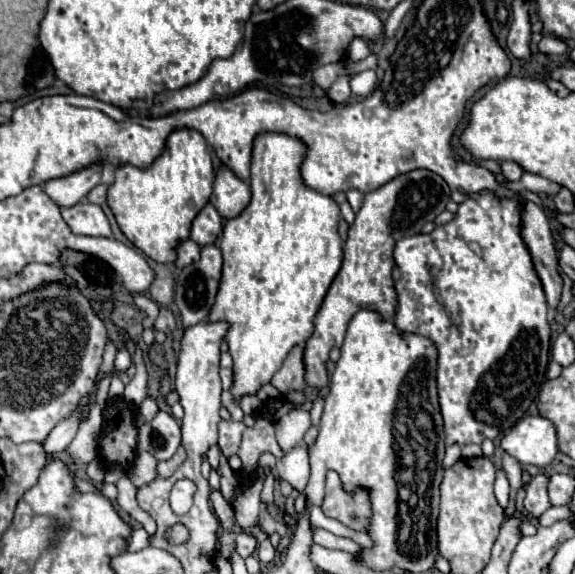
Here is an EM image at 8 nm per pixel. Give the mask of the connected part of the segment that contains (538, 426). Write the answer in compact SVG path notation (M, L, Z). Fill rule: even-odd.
M528 415L520 419L508 435L502 437L500 445L524 467L546 467L558 453L558 431L546 417Z

